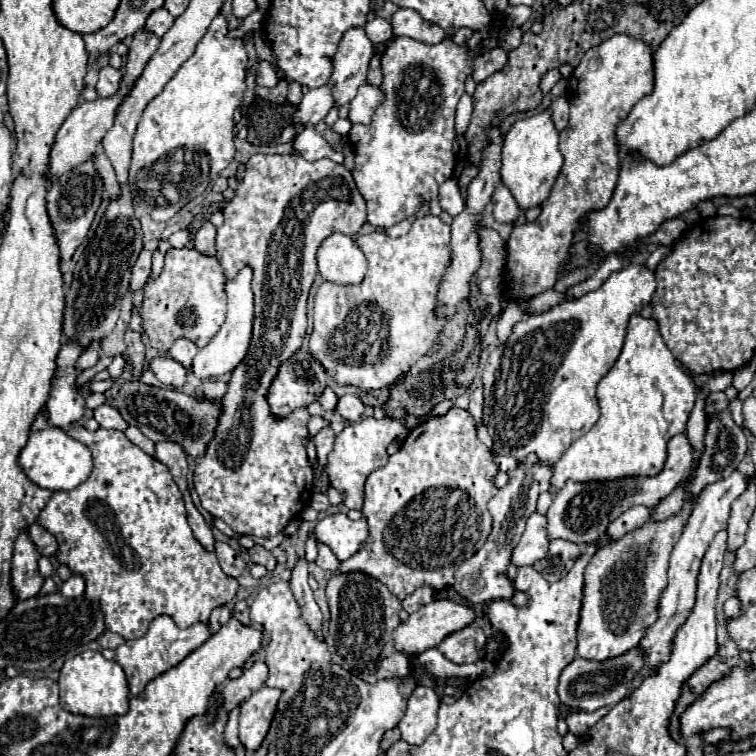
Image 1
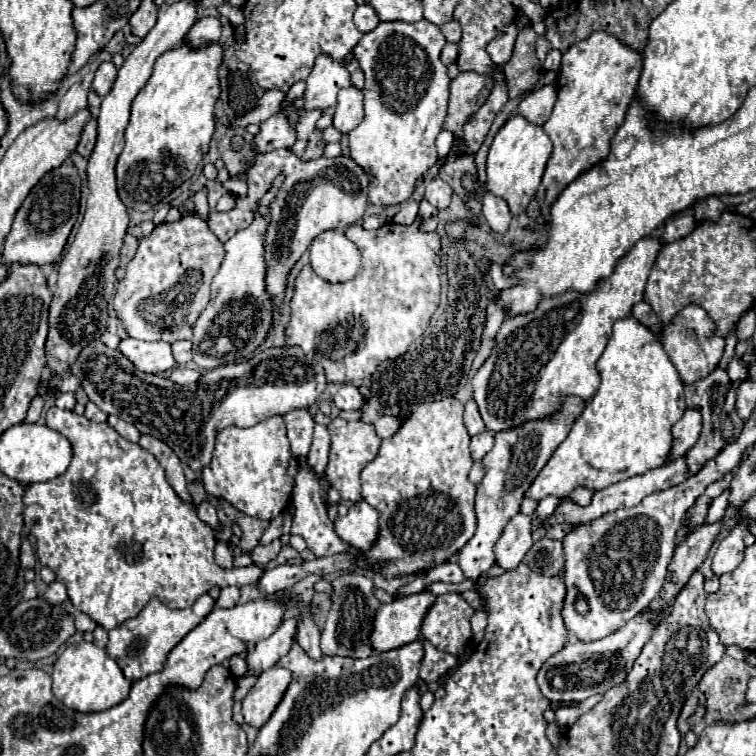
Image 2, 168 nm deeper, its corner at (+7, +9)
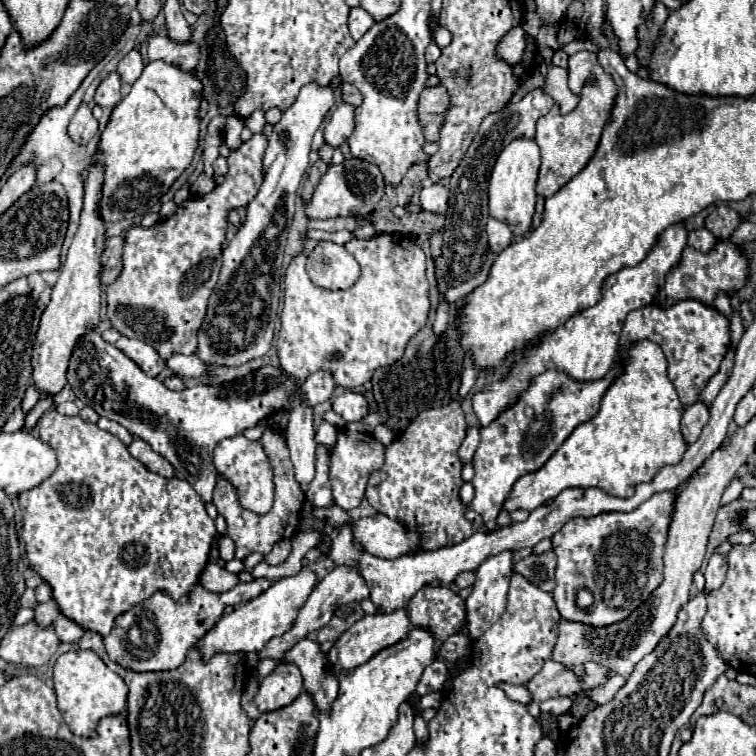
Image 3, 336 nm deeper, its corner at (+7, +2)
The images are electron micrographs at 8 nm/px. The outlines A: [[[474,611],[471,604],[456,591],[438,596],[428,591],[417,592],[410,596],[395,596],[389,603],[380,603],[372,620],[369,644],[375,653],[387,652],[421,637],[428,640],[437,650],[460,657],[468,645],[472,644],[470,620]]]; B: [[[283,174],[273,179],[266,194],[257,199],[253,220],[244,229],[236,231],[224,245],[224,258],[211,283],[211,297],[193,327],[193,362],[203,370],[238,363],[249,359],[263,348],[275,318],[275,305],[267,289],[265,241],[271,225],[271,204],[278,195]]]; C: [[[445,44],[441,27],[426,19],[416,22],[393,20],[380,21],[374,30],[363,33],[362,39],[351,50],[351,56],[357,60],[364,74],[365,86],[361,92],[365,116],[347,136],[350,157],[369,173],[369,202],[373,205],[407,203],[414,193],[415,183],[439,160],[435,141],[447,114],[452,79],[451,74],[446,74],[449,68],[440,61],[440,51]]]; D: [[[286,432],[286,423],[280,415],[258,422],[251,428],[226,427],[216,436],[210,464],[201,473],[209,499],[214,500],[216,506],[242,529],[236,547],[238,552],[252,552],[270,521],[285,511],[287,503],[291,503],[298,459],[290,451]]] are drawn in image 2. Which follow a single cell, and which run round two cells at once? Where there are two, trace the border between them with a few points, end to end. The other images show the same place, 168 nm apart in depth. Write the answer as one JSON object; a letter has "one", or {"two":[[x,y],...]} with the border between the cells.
{"A":{"two":[[435,596],[420,622],[419,634],[421,636]]},"B":"one","C":"one","D":{"two":[[215,501],[221,497],[229,501],[238,510],[269,521]]}}

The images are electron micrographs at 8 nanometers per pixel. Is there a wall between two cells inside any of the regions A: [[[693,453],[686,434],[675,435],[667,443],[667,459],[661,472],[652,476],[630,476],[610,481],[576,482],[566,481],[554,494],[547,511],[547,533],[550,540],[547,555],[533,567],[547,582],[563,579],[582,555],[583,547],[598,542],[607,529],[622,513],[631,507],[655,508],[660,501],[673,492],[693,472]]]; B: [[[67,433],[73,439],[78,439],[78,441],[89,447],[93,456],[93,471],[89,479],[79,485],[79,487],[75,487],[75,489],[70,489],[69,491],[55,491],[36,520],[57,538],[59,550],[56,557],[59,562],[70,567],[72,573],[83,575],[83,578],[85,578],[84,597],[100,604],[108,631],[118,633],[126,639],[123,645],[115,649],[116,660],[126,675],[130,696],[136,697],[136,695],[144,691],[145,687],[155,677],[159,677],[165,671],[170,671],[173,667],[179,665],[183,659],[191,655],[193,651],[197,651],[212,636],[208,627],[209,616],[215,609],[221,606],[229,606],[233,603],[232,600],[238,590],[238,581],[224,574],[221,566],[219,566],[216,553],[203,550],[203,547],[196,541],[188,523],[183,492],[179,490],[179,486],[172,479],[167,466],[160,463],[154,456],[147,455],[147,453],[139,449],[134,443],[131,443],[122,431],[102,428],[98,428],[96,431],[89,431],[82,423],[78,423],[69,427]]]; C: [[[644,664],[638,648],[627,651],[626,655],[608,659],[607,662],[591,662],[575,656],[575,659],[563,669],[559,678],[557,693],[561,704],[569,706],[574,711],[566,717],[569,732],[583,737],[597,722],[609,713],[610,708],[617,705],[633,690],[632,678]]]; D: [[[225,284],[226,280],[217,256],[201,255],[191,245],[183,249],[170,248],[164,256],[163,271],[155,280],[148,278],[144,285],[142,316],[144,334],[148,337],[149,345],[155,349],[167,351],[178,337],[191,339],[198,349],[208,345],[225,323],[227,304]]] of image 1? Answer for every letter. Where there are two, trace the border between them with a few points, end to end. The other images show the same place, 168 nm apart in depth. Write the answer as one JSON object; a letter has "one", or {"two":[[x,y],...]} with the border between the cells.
{"A":{"two":[[550,540],[552,538],[564,538],[582,547]]},"B":{"two":[[207,624],[196,622],[181,628],[166,614],[161,614],[141,636],[126,640]]},"C":{"two":[[610,707],[604,705],[591,712],[580,709],[574,710]]},"D":"one"}

